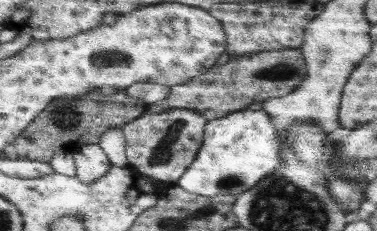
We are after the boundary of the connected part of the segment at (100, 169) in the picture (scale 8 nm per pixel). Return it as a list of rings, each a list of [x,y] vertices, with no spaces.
[[[96,143],[84,145],[72,155],[76,167],[75,176],[83,183],[92,183],[92,181],[100,179],[102,175],[108,174],[112,167],[108,156]]]

